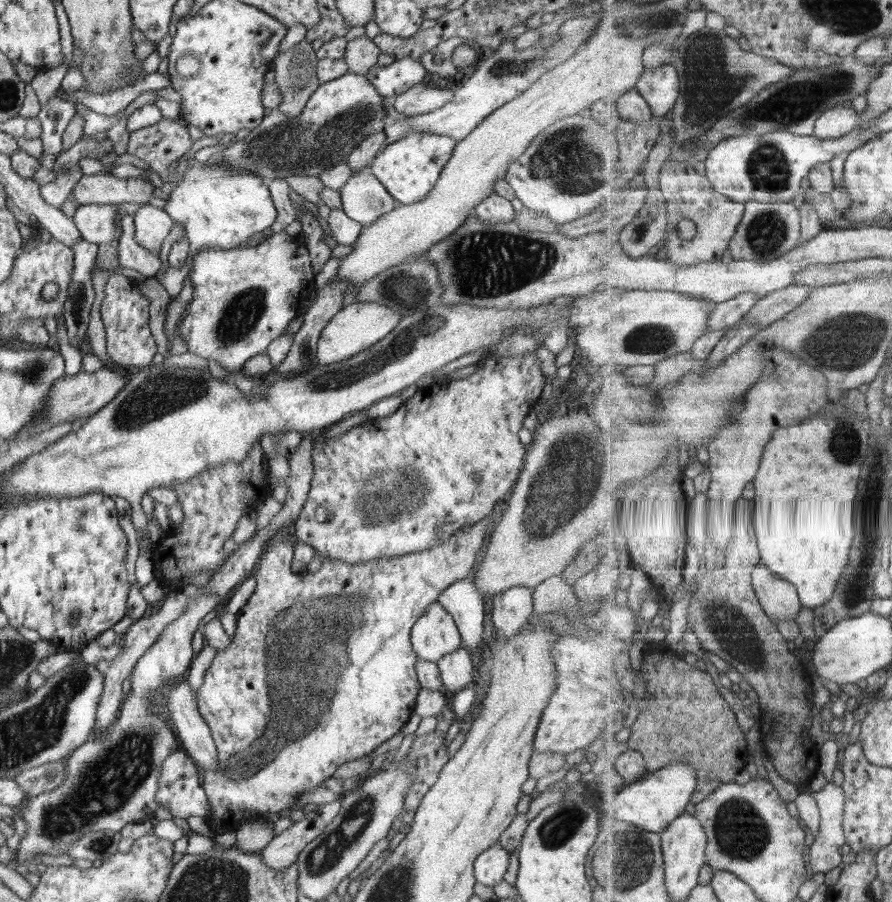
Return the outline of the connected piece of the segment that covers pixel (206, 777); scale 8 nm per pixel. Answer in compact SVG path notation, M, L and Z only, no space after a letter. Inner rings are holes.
M500 508L500 512L493 512L489 514L489 516L485 516L482 520L478 522L474 522L468 529L463 529L460 531L456 531L452 536L446 537L439 541L434 546L427 548L426 550L421 550L415 552L414 554L402 554L400 556L392 556L392 557L382 557L367 561L360 561L358 563L351 563L348 561L338 561L338 560L325 560L323 559L323 564L320 567L320 570L316 572L316 574L306 574L306 576L302 573L293 573L291 571L291 560L294 556L295 551L295 542L290 539L292 534L295 534L294 526L286 527L283 531L280 531L280 534L277 534L277 537L274 537L264 549L262 556L260 557L259 564L257 565L257 569L254 571L254 576L256 577L256 587L252 596L242 609L236 614L236 631L233 636L232 642L225 648L225 650L218 651L217 655L214 657L210 668L206 671L206 675L204 677L204 683L202 687L198 690L197 696L197 709L199 713L202 715L202 718L206 721L206 724L209 726L211 730L211 736L214 739L217 751L218 758L221 764L220 767L216 769L206 769L202 770L202 788L204 793L206 793L206 798L208 798L208 804L210 804L210 815L207 816L210 821L210 825L214 827L214 834L220 834L220 832L229 832L229 830L236 830L242 822L246 822L246 820L258 820L258 818L267 818L269 813L280 813L285 808L293 808L294 805L297 804L298 798L300 796L304 796L306 792L316 792L316 790L322 790L322 784L325 780L330 779L334 776L334 772L338 770L339 766L342 766L344 762L350 762L351 760L356 760L356 758L362 758L362 756L371 753L378 746L382 744L382 742L386 742L386 740L390 740L392 736L398 734L400 732L400 728L408 722L408 718L410 718L410 714L415 710L415 704L417 701L417 696L419 690L421 689L421 684L419 678L417 677L417 672L415 671L416 661L419 659L415 650L413 649L411 643L411 628L415 625L415 622L420 618L420 615L425 613L425 610L433 603L438 600L438 597L441 595L441 592L450 584L454 584L454 582L458 582L458 580L462 580L467 578L468 572L472 566L474 566L474 562L476 562L476 558L478 558L478 551L482 548L482 544L484 544L484 537L486 536L486 528L492 527L497 518L500 516L502 508Z

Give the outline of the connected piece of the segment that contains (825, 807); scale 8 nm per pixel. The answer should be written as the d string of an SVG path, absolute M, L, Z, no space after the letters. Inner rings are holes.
M830 783L814 796L820 804L823 813L823 825L820 836L813 837L811 846L811 868L815 872L827 873L834 868L842 867L844 862L844 850L842 846L849 844L846 830L846 806L848 806L848 793L838 784Z

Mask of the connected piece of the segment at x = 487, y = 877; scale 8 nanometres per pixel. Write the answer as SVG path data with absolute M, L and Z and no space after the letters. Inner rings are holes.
M495 844L482 852L473 864L475 880L486 886L494 886L502 882L509 865L509 856L509 852L499 844Z

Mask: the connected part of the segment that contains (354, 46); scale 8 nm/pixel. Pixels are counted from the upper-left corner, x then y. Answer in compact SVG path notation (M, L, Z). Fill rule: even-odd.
M361 36L347 41L344 60L348 65L348 72L366 75L372 66L377 64L381 50L374 44L373 39Z

